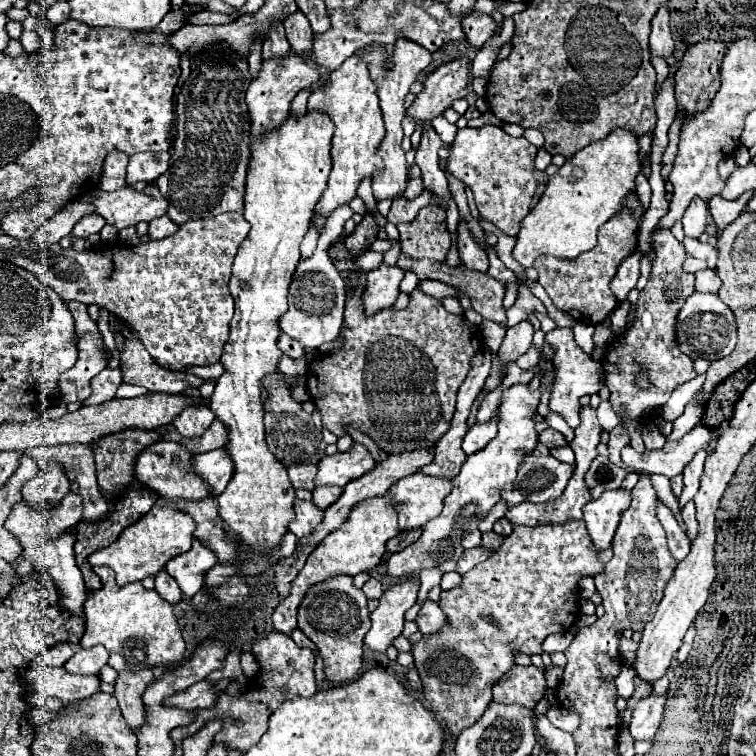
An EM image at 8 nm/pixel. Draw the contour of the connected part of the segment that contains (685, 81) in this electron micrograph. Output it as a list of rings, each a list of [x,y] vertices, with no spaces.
[[[704,40],[698,42],[694,46],[690,46],[684,54],[684,58],[680,60],[680,66],[674,74],[674,82],[676,82],[676,100],[678,100],[678,108],[686,110],[686,116],[690,116],[690,112],[696,110],[704,110],[708,108],[712,96],[716,94],[716,88],[720,86],[720,60],[724,56],[724,42],[718,40]]]

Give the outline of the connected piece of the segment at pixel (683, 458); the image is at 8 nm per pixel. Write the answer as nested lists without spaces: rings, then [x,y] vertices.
[[[698,424],[696,428],[692,428],[682,440],[678,442],[666,442],[664,448],[660,450],[646,450],[646,452],[636,452],[632,446],[626,446],[622,450],[622,462],[636,470],[636,472],[648,472],[648,474],[664,474],[668,478],[680,474],[684,470],[684,466],[692,460],[692,456],[700,450],[700,448],[706,448],[710,442],[714,440],[714,432],[710,428],[706,428],[704,424]]]

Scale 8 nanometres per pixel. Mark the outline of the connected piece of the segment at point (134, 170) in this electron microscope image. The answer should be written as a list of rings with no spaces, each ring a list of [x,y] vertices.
[[[140,152],[140,154],[130,156],[130,164],[126,172],[126,186],[134,186],[136,182],[142,182],[142,180],[144,182],[156,180],[160,174],[168,170],[168,160],[170,160],[168,152],[160,152],[160,154]]]

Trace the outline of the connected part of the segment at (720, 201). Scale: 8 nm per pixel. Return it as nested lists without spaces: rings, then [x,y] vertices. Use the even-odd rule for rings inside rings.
[[[750,190],[736,199],[736,202],[728,202],[728,200],[724,200],[722,196],[712,196],[712,198],[708,200],[708,210],[710,210],[710,214],[712,214],[712,218],[714,218],[716,226],[718,226],[718,232],[722,232],[732,220],[738,218],[740,210],[744,210],[744,204],[746,204],[753,195],[754,191]]]

